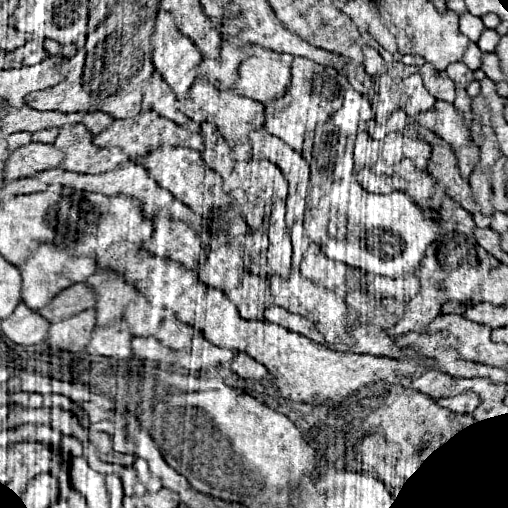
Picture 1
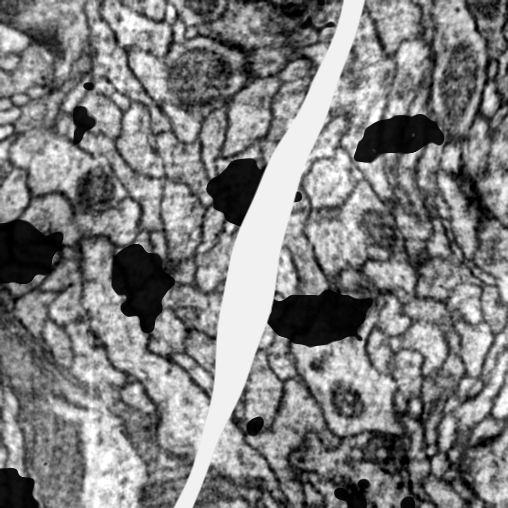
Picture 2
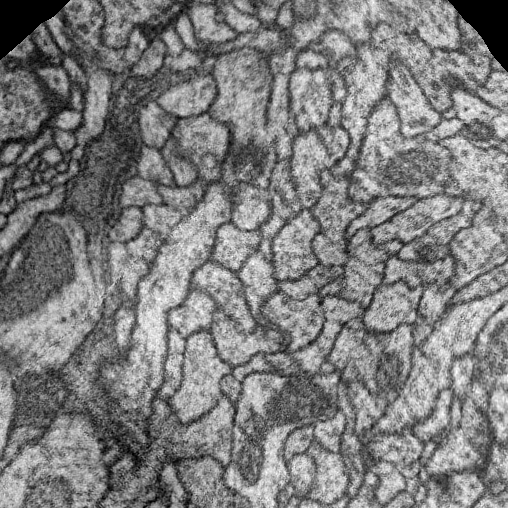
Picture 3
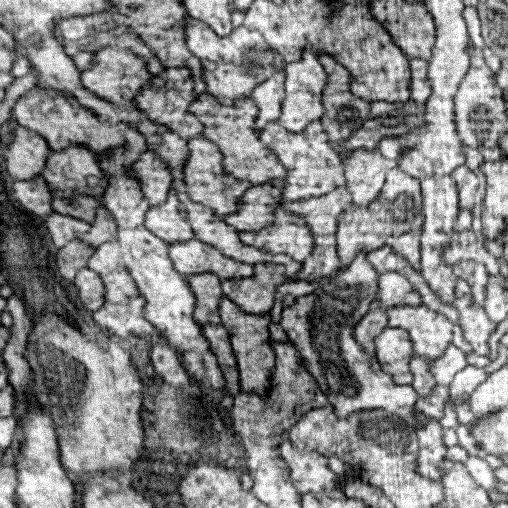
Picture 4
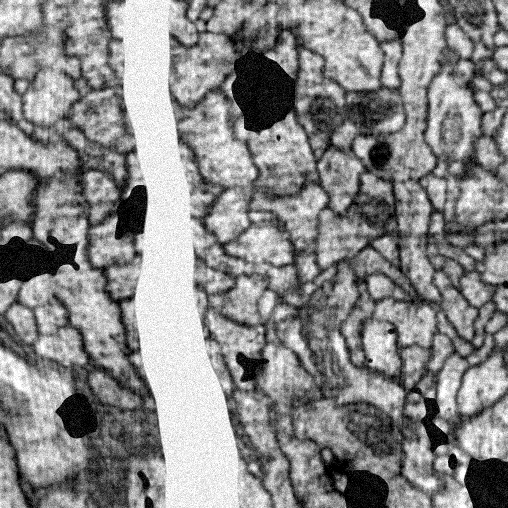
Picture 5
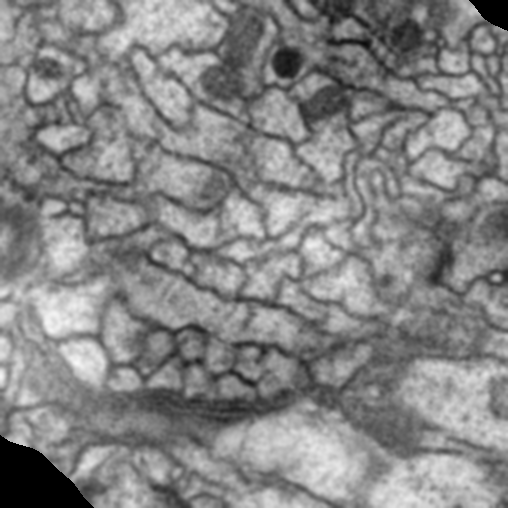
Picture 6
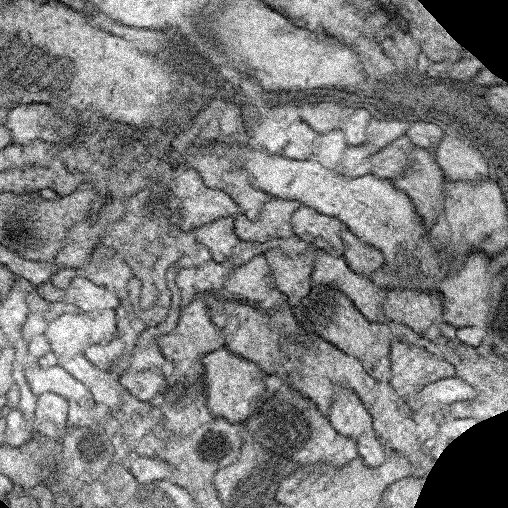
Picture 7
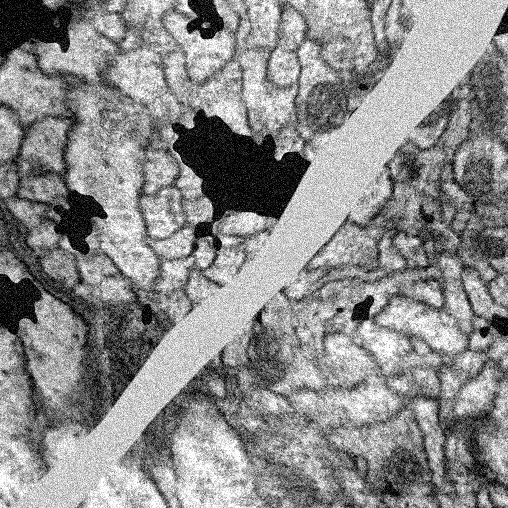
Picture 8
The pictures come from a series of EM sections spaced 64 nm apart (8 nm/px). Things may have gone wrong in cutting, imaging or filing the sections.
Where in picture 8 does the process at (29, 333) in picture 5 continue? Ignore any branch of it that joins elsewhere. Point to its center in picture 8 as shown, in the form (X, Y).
(59, 265)

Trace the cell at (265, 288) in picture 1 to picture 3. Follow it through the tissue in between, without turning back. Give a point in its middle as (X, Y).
(193, 315)

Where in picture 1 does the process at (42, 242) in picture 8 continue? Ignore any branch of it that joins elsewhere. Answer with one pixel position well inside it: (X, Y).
(112, 341)

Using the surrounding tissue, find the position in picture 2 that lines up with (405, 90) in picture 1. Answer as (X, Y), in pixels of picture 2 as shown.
(460, 293)

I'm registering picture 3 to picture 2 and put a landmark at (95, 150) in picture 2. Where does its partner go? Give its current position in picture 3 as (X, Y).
(277, 128)

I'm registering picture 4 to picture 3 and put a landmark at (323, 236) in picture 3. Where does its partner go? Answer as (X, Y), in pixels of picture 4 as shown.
(235, 159)

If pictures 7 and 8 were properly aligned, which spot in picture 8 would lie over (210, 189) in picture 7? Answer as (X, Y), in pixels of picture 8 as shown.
(192, 302)

